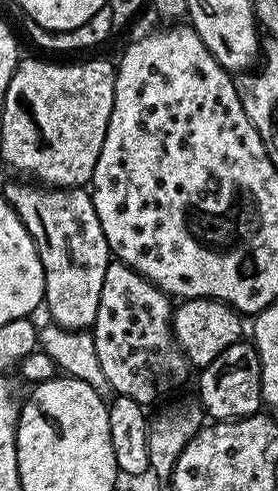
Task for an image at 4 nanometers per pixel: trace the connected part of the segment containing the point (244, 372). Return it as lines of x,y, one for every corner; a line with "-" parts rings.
242,341
231,345
231,349
223,349
223,353
219,353
211,365
200,368
199,375
201,380
197,383
195,395
210,420
242,419
262,410
261,362
252,342

